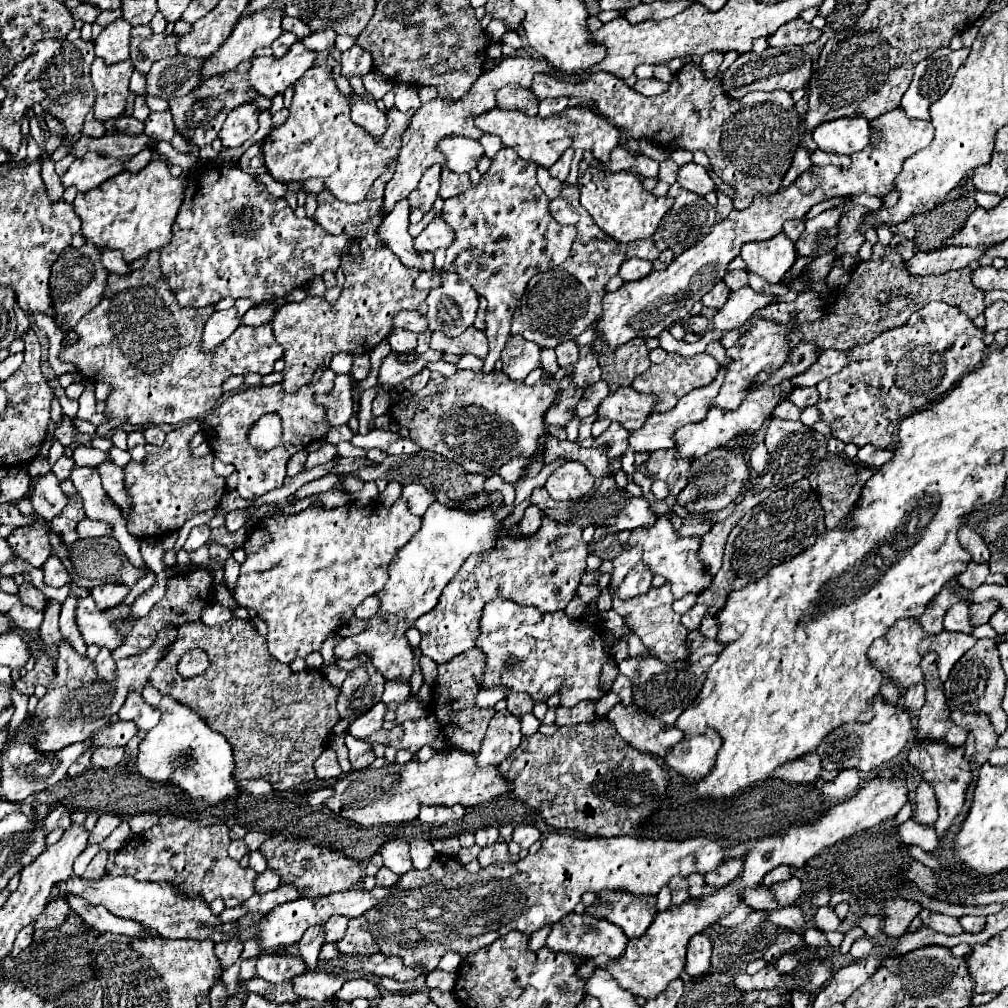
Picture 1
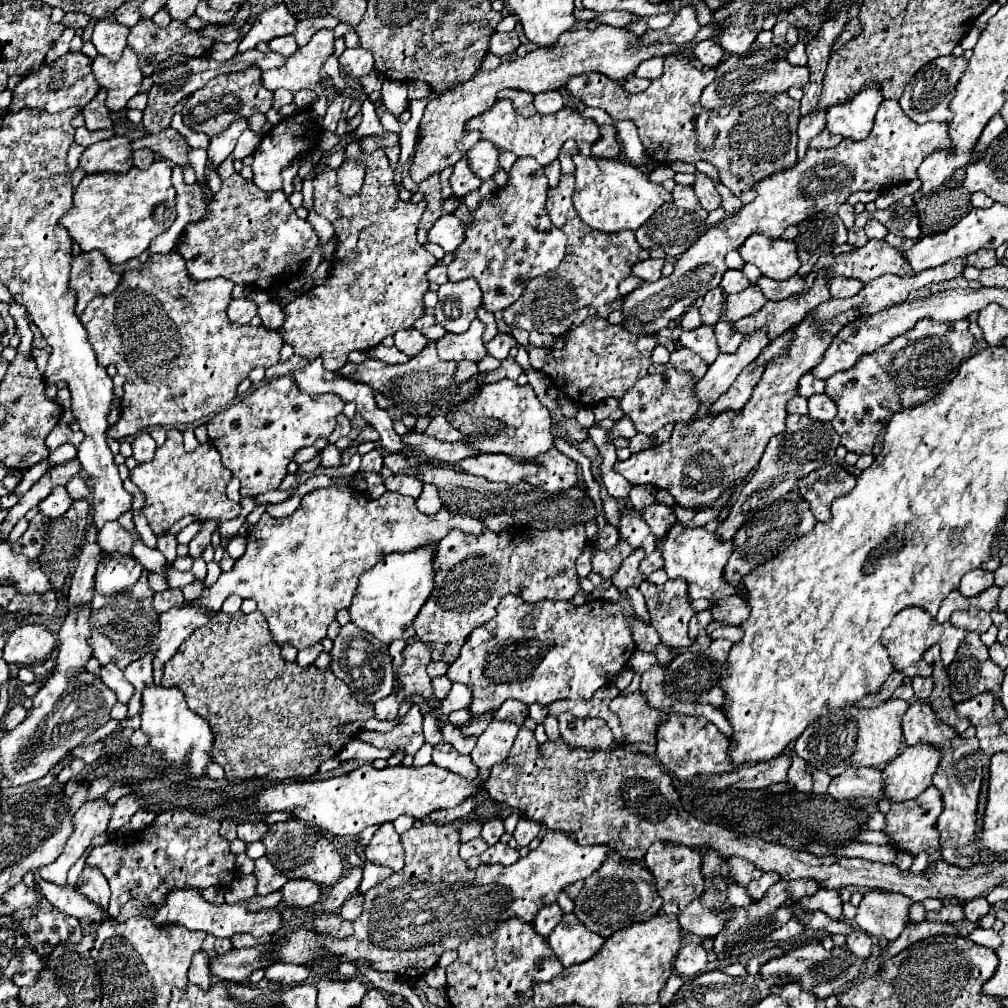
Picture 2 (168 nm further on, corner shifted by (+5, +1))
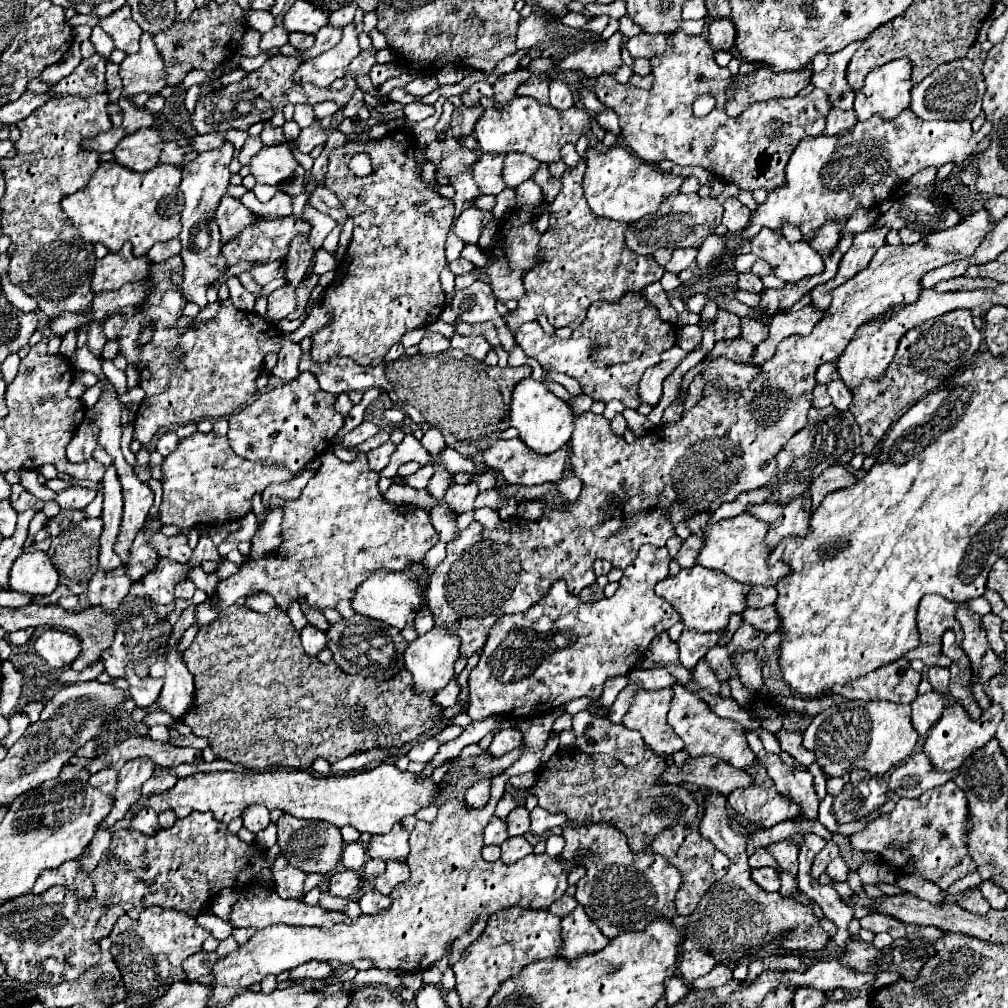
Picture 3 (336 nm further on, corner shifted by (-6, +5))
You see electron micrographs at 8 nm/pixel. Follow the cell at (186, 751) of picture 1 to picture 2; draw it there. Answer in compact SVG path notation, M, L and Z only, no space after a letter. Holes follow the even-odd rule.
M148 685L142 693L142 731L150 735L148 747L156 753L162 751L162 759L190 771L190 777L204 777L204 769L210 763L210 749L214 743L210 725L206 719L188 709L184 693L180 689L164 689L162 685Z

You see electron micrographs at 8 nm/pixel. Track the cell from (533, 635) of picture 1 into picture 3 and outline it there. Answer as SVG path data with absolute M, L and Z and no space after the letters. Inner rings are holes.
M643 545L631 565L623 571L621 587L613 597L595 603L583 603L579 597L567 593L563 581L555 581L549 587L547 595L539 603L531 605L531 609L527 609L525 613L501 617L491 627L479 661L471 669L467 715L473 721L491 715L533 719L577 697L599 699L607 679L629 675L629 671L645 657L653 637L679 621L679 615L671 611L671 605L667 605L667 601L655 593L655 583L665 579L669 573L669 561L671 555L667 553L667 547Z

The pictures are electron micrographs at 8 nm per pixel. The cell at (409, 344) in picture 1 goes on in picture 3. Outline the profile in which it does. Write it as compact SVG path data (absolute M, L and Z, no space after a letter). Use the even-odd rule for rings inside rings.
M425 331L421 343L419 343L419 353L443 353L445 349L449 349L449 339L445 339L441 333L433 333L433 331Z

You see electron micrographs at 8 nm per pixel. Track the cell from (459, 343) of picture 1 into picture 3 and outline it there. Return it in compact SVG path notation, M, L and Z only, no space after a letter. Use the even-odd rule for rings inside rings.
M453 335L451 347L465 351L467 355L471 355L471 357L475 357L479 361L483 361L485 355L491 351L491 345L487 343L485 335L477 335L477 337L459 337L459 335Z

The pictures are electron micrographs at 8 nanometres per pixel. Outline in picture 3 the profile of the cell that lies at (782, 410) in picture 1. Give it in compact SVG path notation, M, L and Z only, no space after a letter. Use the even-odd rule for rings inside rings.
M815 385L815 389L813 389L813 407L823 409L827 405L831 405L831 397L827 395L825 385Z

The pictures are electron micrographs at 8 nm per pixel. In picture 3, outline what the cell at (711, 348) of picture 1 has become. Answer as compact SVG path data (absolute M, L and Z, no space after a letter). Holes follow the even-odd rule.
M741 319L741 337L753 345L767 339L767 325L753 321L753 319Z

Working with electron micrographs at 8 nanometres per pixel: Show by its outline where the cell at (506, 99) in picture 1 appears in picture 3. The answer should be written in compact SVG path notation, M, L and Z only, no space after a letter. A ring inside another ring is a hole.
M547 79L525 81L523 85L519 85L517 95L527 95L527 97L533 97L535 101L539 101L541 105L547 105L549 103L549 81Z

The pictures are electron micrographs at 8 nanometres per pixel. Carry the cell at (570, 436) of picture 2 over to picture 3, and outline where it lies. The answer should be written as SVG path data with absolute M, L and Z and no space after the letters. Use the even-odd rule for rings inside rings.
M979 209L955 227L939 233L923 235L915 245L883 245L869 267L857 273L851 281L837 287L833 295L833 303L827 313L817 321L809 335L791 335L783 339L777 347L777 353L771 361L763 365L765 375L755 379L741 395L723 395L719 389L707 389L703 399L693 407L693 411L685 413L675 425L659 427L657 433L647 433L637 439L633 445L627 445L623 437L611 433L609 421L603 415L575 413L573 411L573 437L571 437L571 465L575 475L583 481L583 491L579 499L565 511L543 511L537 521L513 519L513 531L509 525L499 525L495 529L485 529L479 523L471 523L459 537L447 543L447 557L437 565L431 575L431 589L427 587L427 605L435 619L435 625L445 627L461 639L459 655L469 659L483 647L487 633L495 621L505 613L523 613L531 605L535 605L549 585L557 579L567 583L567 591L571 595L579 595L581 589L589 587L591 581L585 581L585 573L591 571L595 559L613 557L613 547L621 541L621 569L625 569L641 545L649 543L655 547L663 547L669 537L675 535L673 525L667 519L667 507L673 501L693 503L705 501L709 511L717 509L723 501L735 501L739 493L753 491L769 483L775 475L775 453L795 435L799 429L807 425L807 411L811 409L811 391L815 387L815 371L819 365L827 361L835 361L839 353L843 353L845 345L855 335L855 329L871 317L881 317L887 309L895 305L907 305L919 297L921 285L919 277L931 269L943 267L953 261L969 259L981 241L995 229L995 221L987 209ZM599 509L605 509L609 519L603 521L599 517Z

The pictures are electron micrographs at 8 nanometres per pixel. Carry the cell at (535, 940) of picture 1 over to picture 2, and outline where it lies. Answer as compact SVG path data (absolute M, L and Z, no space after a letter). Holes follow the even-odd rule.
M556 903L556 905L544 907L544 909L536 915L534 927L536 927L536 931L538 931L542 937L548 937L548 935L552 933L552 929L560 923L560 919L562 919L562 909L560 909L560 905Z

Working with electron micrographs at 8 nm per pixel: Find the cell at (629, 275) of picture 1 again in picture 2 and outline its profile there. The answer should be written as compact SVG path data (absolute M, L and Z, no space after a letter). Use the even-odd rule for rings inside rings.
M646 259L640 261L638 265L634 265L632 275L644 279L644 281L658 281L662 277L662 267L664 267L666 259Z

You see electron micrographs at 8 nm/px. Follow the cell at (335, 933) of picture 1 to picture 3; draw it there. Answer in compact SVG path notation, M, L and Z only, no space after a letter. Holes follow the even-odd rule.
M367 891L367 893L359 899L361 911L363 911L363 913L369 913L369 915L373 915L373 913L377 913L377 911L383 911L383 909L387 909L389 905L391 905L391 899L385 897L385 895L381 895L379 891Z

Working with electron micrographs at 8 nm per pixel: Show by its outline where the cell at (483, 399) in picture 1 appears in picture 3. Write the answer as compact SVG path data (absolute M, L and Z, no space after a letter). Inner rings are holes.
M523 379L519 385L515 385L511 393L511 409L509 409L509 425L519 431L519 439L533 449L535 453L547 455L557 451L559 447L567 445L571 439L571 409L569 405L555 397L545 385L533 381L533 379Z

